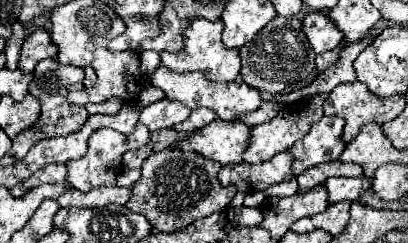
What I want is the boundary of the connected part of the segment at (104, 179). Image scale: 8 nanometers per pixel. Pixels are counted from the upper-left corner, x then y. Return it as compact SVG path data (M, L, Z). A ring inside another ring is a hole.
M136 125L134 133L130 135L122 135L114 129L98 129L90 135L88 139L88 151L82 159L76 159L76 161L70 161L66 167L68 167L68 183L72 183L74 189L80 189L80 191L90 191L94 187L100 187L100 185L106 185L106 187L112 187L116 185L116 177L122 173L122 155L130 149L138 149L142 145L146 145L150 139L150 131L146 125Z

